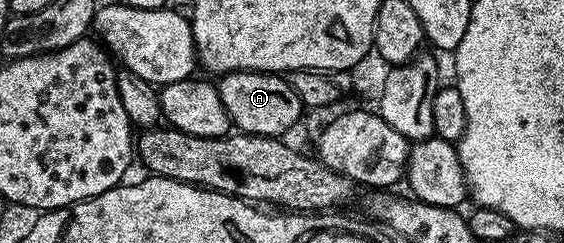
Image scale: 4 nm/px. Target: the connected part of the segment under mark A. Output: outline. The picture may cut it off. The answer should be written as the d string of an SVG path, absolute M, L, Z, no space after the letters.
M239 70L223 75L218 89L222 96L222 106L226 108L228 119L242 134L260 134L262 137L284 136L288 129L306 110L305 104L294 92L287 77L270 74L263 70Z

